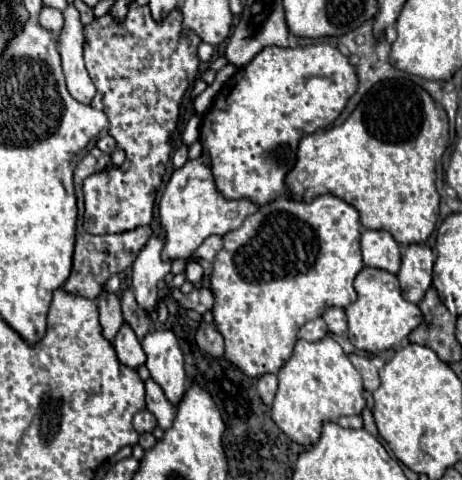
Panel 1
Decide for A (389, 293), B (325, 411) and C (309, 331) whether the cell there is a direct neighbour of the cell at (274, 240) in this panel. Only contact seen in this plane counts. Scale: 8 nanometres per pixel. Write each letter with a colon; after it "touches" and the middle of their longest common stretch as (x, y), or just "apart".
A: touches (354, 288)
B: touches (289, 357)
C: touches (305, 323)

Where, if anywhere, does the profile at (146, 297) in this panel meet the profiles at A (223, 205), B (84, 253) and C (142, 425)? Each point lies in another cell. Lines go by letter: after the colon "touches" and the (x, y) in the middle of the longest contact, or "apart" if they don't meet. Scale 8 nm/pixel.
A: touches (162, 248)
B: touches (142, 248)
C: apart

